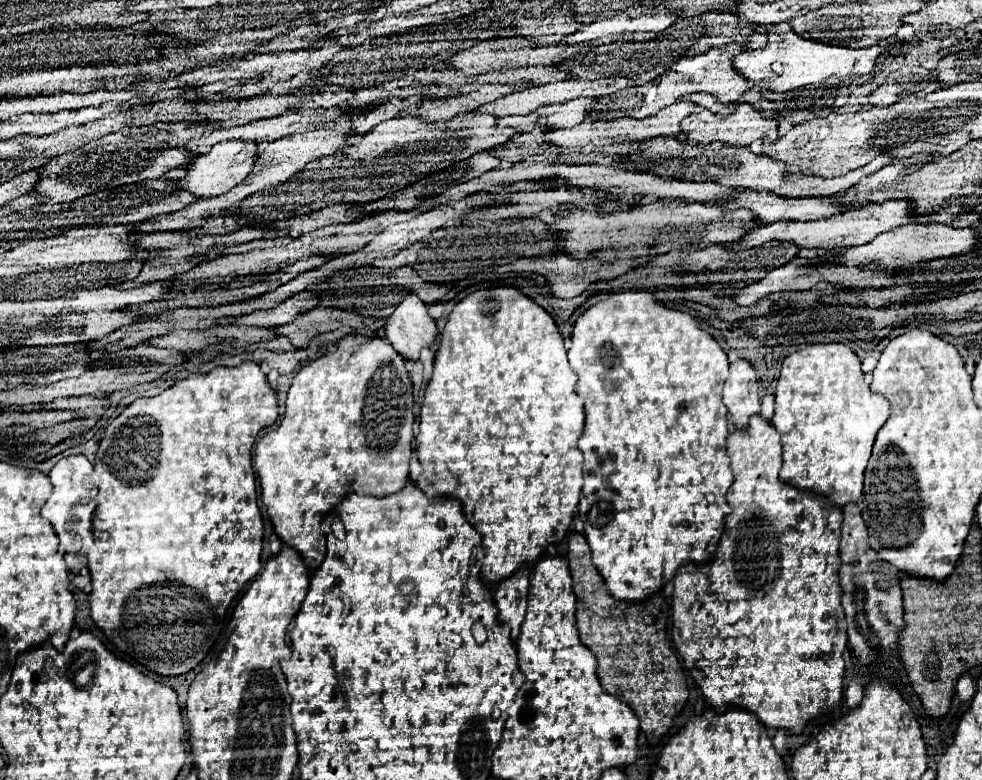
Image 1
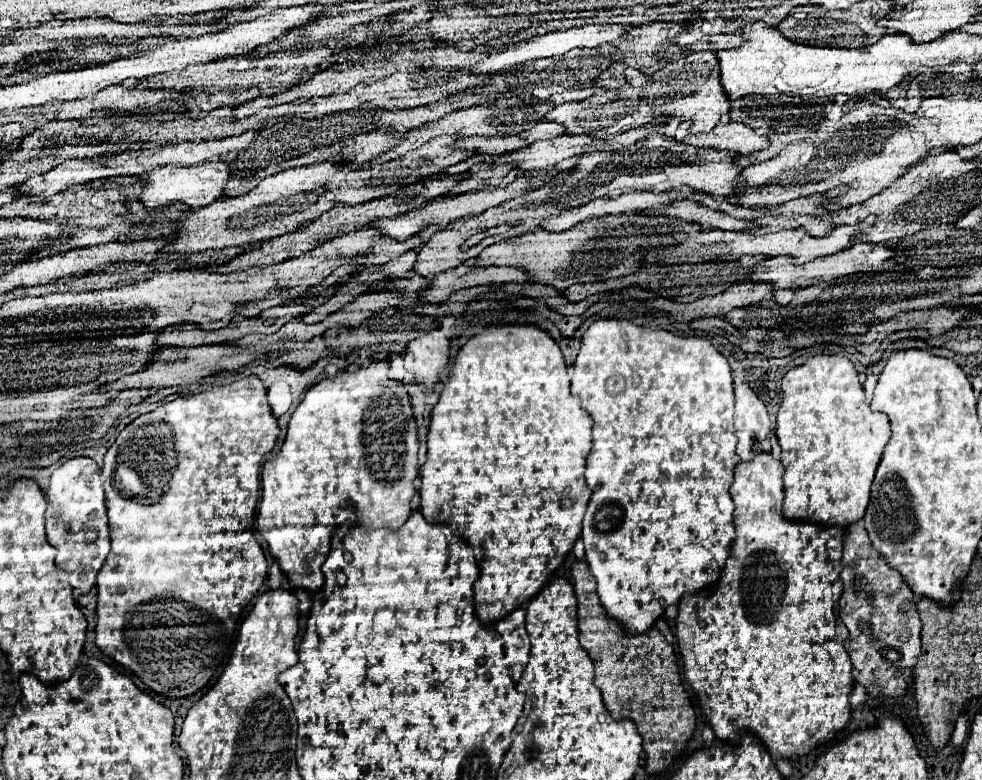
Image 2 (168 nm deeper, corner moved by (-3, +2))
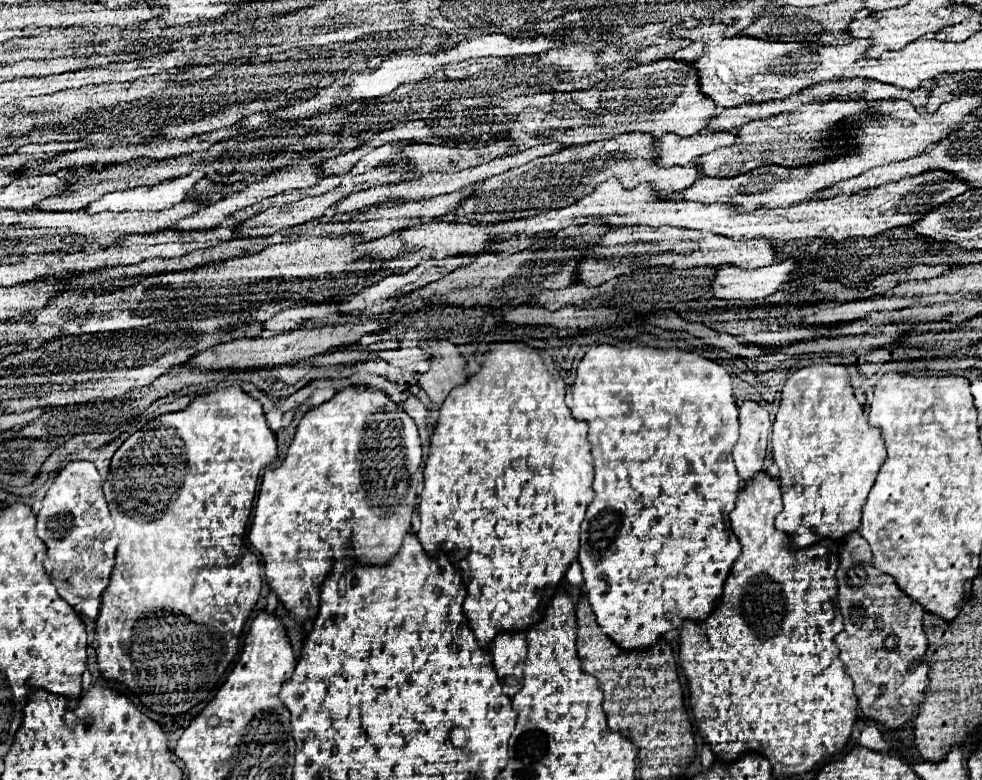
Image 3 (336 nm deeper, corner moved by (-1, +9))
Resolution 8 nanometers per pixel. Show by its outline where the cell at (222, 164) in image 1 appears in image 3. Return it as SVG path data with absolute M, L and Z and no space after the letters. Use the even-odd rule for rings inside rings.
M191 172L189 176L161 182L157 186L139 186L133 190L111 192L87 206L87 214L99 212L127 212L127 210L163 210L179 204L187 192L193 190L195 182L205 178L203 172Z

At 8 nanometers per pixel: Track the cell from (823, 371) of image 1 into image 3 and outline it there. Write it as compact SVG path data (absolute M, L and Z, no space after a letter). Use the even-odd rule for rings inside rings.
M813 364L795 370L785 382L781 404L773 422L773 460L779 466L783 510L775 518L775 528L791 538L791 548L807 548L823 538L839 540L855 532L861 524L861 510L875 484L877 472L887 458L885 444L877 428L867 424L867 414L859 406L853 388L849 386L847 366L839 364Z

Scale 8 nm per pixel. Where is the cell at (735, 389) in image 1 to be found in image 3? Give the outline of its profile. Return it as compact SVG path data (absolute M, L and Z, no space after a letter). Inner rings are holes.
M743 402L739 406L741 436L733 450L733 460L743 482L755 478L765 470L767 442L771 434L771 420L765 406L755 402Z

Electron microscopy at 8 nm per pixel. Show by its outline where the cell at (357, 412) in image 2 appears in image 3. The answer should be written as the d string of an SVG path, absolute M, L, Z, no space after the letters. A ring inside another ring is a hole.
M345 388L343 392L335 394L333 400L321 404L315 410L309 410L303 416L303 420L297 426L297 434L295 434L295 438L289 446L289 452L287 452L285 460L281 462L281 466L265 470L261 490L259 490L259 496L257 496L257 504L255 504L253 524L249 528L249 544L263 558L267 584L277 594L279 602L285 606L285 610L291 614L291 618L295 618L297 624L303 624L307 618L315 620L315 616L319 612L319 592L321 592L319 588L327 580L327 576L331 574L335 560L345 562L349 568L357 566L357 564L383 566L395 556L395 552L399 552L401 542L403 542L405 534L411 528L411 516L413 516L413 510L415 510L415 504L417 504L417 484L419 484L417 482L417 472L419 472L419 466L421 466L421 442L419 442L415 422L405 412L401 412L399 406L395 402L391 402L379 390Z

